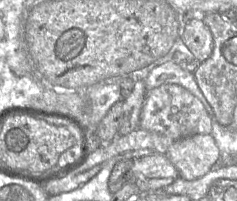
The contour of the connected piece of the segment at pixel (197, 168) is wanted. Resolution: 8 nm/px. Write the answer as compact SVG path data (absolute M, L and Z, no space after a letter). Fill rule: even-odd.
M211 134L176 139L166 155L178 170L179 176L186 180L204 176L221 160L221 151Z

